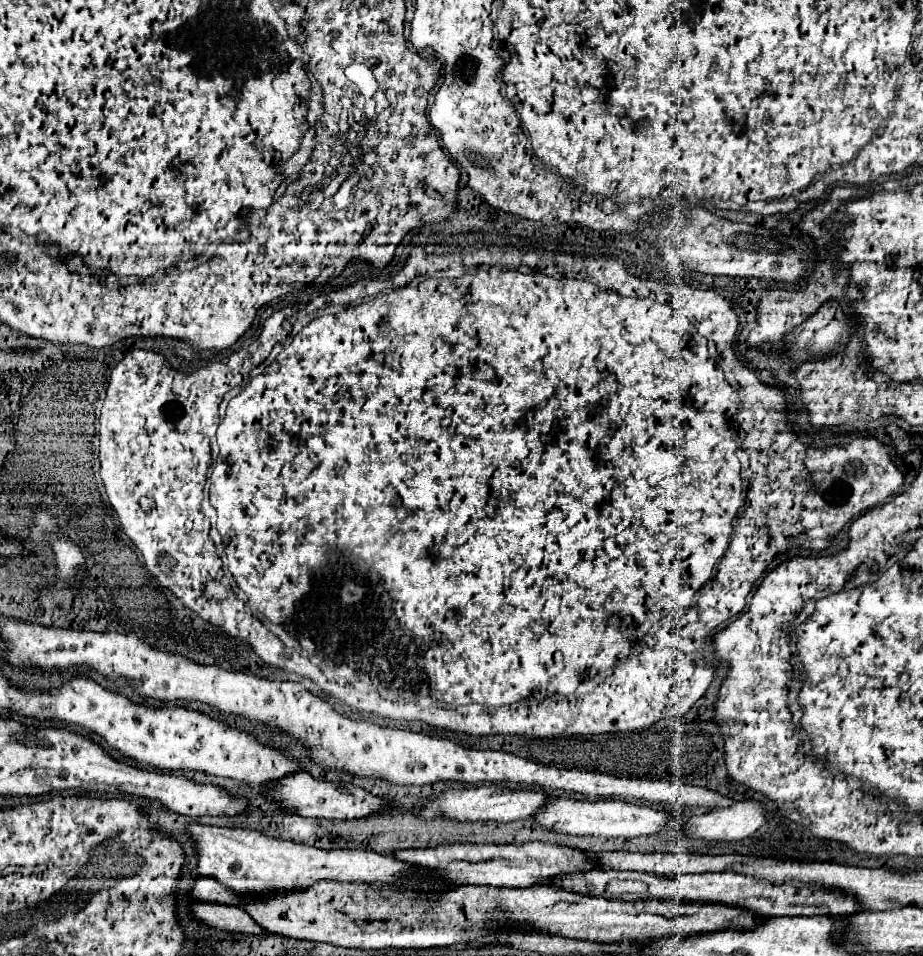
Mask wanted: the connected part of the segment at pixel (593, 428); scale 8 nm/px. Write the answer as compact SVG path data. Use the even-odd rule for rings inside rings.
M562 253L562 255L572 255L572 261L570 261L570 271L566 271L566 273L567 273L567 274L566 274L566 275L565 275L565 276L564 276L564 277L561 277L561 278L560 278L560 281L558 281L558 279L552 279L552 277L544 277L544 275L542 275L542 273L538 273L538 271L530 271L530 269L526 269L526 271L524 271L524 273L520 273L520 271L518 271L518 269L494 269L494 267L482 267L482 269L474 269L474 271L468 271L468 273L466 273L466 275L462 275L462 277L460 277L460 279L430 279L430 278L431 278L431 277L430 277L430 276L428 276L428 275L425 275L425 274L424 274L424 275L420 275L420 274L419 274L419 275L417 275L417 276L416 276L416 277L415 277L415 278L414 278L414 279L412 279L412 280L411 280L411 281L410 281L410 282L409 282L409 283L408 283L408 284L407 284L407 285L406 285L406 286L403 286L403 287L400 287L400 288L397 288L397 289L392 289L392 287L391 287L391 282L390 282L390 280L391 280L391 278L389 278L389 279L387 279L387 280L383 280L383 281L377 281L377 282L376 282L376 280L372 280L372 279L369 279L369 282L368 282L368 280L367 280L367 279L366 279L366 278L361 278L361 279L363 279L363 280L364 280L364 281L363 281L363 286L364 286L364 289L362 289L362 284L353 284L353 285L351 285L351 286L347 286L347 287L344 287L344 288L342 288L342 289L340 289L340 290L338 290L338 291L336 291L336 315L334 315L334 313L328 313L328 315L320 315L320 317L314 317L314 319L312 319L312 321L310 321L310 323L308 323L308 325L306 325L306 327L302 327L302 331L300 331L300 333L298 333L298 335L296 335L296 337L294 337L294 339L292 339L292 341L290 341L290 343L288 343L288 345L284 345L284 347L282 347L282 351L280 351L280 353L278 353L278 355L276 355L276 357L274 357L274 361L270 361L270 363L266 363L266 367L264 367L264 369L262 369L262 371L260 371L260 373L256 373L256 375L252 375L252 379L250 379L250 381L248 381L248 383L246 383L246 385L244 385L244 387L242 387L242 391L240 391L240 393L238 393L238 394L236 394L236 395L235 395L235 396L233 396L233 397L232 397L232 399L230 399L230 403L228 403L228 407L226 407L226 408L225 408L225 409L223 409L223 410L222 410L222 409L221 409L221 403L222 403L222 399L223 399L223 397L224 397L224 395L226 395L226 393L228 393L228 391L230 391L230 389L232 389L232 387L236 387L236 385L238 385L238 383L240 383L240 381L244 381L244 379L248 379L248 377L250 377L250 371L252 371L252 369L254 369L254 367L258 367L258 365L260 365L260 363L263 363L263 362L264 362L264 361L265 361L265 360L266 360L266 359L267 359L267 357L268 357L268 356L269 356L269 354L270 354L270 352L271 352L271 351L272 351L272 349L273 349L273 348L274 348L274 347L275 347L275 346L276 346L276 345L278 345L278 344L283 344L283 343L284 343L284 342L285 342L285 341L286 341L286 339L287 339L287 336L288 336L288 335L289 335L289 334L290 334L290 332L291 332L291 330L292 330L292 327L293 327L293 324L294 324L294 322L295 322L295 321L296 321L296 315L294 315L294 314L295 314L295 313L294 313L294 311L293 311L293 307L292 307L292 306L286 306L286 307L284 307L284 308L282 308L282 309L280 309L280 310L278 310L278 311L276 311L276 312L274 312L274 313L273 313L273 314L272 314L272 315L271 315L271 316L270 316L270 317L269 317L269 318L268 318L268 319L267 319L267 320L266 320L266 321L265 321L265 322L264 322L264 324L263 324L263 329L262 329L262 332L261 332L261 334L260 334L260 336L259 336L259 337L258 337L258 339L257 339L257 340L256 340L256 341L254 341L254 342L253 342L253 343L252 343L252 344L251 344L251 345L250 345L250 346L249 346L249 347L248 347L248 348L246 348L246 349L240 349L240 351L236 351L236 352L233 352L233 353L232 353L232 354L231 354L231 355L230 355L230 357L226 357L226 359L220 359L220 361L212 361L212 363L208 363L208 365L206 365L206 367L200 367L200 369L194 369L194 371L190 371L190 373L184 373L184 371L178 371L178 369L172 369L172 367L170 367L170 363L168 363L168 361L166 361L166 357L164 357L164 355L160 355L160 353L156 353L156 351L146 351L146 349L134 349L134 351L130 351L130 353L128 353L128 355L126 355L126 357L124 357L124 359L122 359L122 361L120 361L120 363L118 363L118 365L116 365L116 367L114 367L114 369L112 369L112 373L110 373L110 381L108 381L108 391L106 391L106 399L104 399L104 405L102 405L102 411L100 411L100 475L102 475L102 481L104 481L104 487L106 487L106 493L108 493L108 499L110 499L110 503L112 503L112 507L114 507L114 509L116 509L116 511L118 511L118 513L120 513L120 523L122 523L122 527L124 527L124 533L126 533L126 535L128 535L128 537L130 537L130 539L132 539L132 543L134 543L134 545L136 545L136 547L138 547L138 549L140 549L140 553L142 553L142 555L144 555L144 561L146 561L146 569L148 569L148 571L150 571L150 573L152 573L152 575L154 575L154 577L156 577L156 579L158 579L158 581L160 581L160 585L164 585L164 587L166 587L166 589L170 589L170 591L172 591L172 593L174 593L174 595L176 595L176 597L178 597L178 599L182 599L182 601L184 601L184 605L186 605L186 607L190 607L190 609L192 609L192 611L196 611L196 613L198 613L198 615L200 615L200 617L202 617L202 619L206 619L206 621L210 621L210 623L214 623L214 625L218 625L218 627L222 627L222 629L224 629L224 631L226 631L226 633L228 633L228 635L230 635L230 637L238 637L238 639L242 639L242 641L246 641L246 643L248 643L248 645L250 645L250 647L252 647L252 649L254 649L254 651L256 651L256 653L258 653L258 657L260 657L260 659L262 659L262 661L264 661L264 663L268 663L268 665L272 665L272 667L280 667L280 669L286 669L286 671L292 671L292 673L296 673L296 675L302 675L302 677L308 677L308 679L312 679L312 681L314 681L314 683L316 683L316 685L318 685L318 687L322 687L322 691L324 691L324 693L330 693L330 695L332 695L332 697L338 697L338 699L342 699L342 701L344 701L344 703L346 703L346 705L350 705L350 707L356 707L356 709L358 709L358 711L362 711L362 713L376 713L376 715L382 715L382 717L390 717L390 719L408 719L408 721L410 721L410 719L412 719L412 721L424 721L424 723L430 723L430 725L434 725L434 727L444 727L444 729L452 729L452 731L462 731L462 733L468 733L468 735L492 735L492 733L504 733L504 735L506 735L506 733L516 733L516 735L526 735L526 737L556 737L556 735L598 735L598 733L614 733L614 731L636 731L636 729L646 729L646 727L650 727L650 725L652 725L652 723L656 723L656 721L660 721L660 719L668 719L668 717L680 717L680 715L684 715L684 713L686 713L686 711L688 711L688 709L690 709L690 707L692 707L692 705L694 705L694 703L696 703L696 701L698 701L698 699L700 699L700 697L702 697L702 695L704 695L704 693L706 693L706 689L708 689L708 685L710 685L710 683L712 683L712 679L714 679L714 671L716 671L716 667L714 667L714 665L710 665L710 663L706 663L706 661L704 661L704 643L706 643L706 639L708 639L708 635L710 635L710 631L712 631L712 629L714 629L714 627L716 627L716 625L720 625L720 623L722 623L722 621L726 621L726 619L730 619L730 617L734 617L734 615L738 615L738 613L740 613L740 611L742 611L742 609L744 609L744 605L746 605L746 595L748 595L748 594L749 594L749 593L750 593L750 591L751 591L751 589L752 589L752 585L754 585L754 581L756 581L756 579L758 579L758 577L760 577L760 575L762 575L762 573L764 573L764 571L766 571L766 569L768 569L768 565L770 565L770 563L772 563L772 561L774 561L774 559L776 559L776 557L778 557L778 555L780 555L780 553L784 553L784 551L788 551L788 549L804 549L804 551L824 551L824 549L828 549L828 545L830 545L830 543L832 543L832 541L834 541L834 537L836 537L836 535L838 535L838 533L840 533L840 531L842 531L842 527L844 527L844 525L846 525L846 523L848 523L848 521L850 521L850 519L852 519L852 517L856 517L856 515L858 515L858 513L862 513L862 511L864 511L864 509L868 509L868 507L874 507L874 505L880 505L880 503L886 503L886 501L888 501L888 499L890 499L890 497L892 497L892 495L894 495L894 493L896 493L896 491L898 491L898 489L900 489L900 487L902 487L902 483L904 483L904 475L902 475L902 473L900 473L900 471L898 471L898 469L896 469L896 467L894 467L894 463L892 463L892 461L888 461L888 451L890 451L890 447L888 447L888 445L884 445L884 443L880 443L880 441L878 441L878 439L854 439L854 441L852 441L852 443L848 443L848 445L842 445L842 447L832 447L832 449L810 449L810 447L806 447L806 445L802 445L802 443L800 443L800 441L798 441L798 435L796 435L796 433L794 433L794 431L790 431L790 429L788 429L788 425L786 425L786 415L784 415L784 407L786 407L786 405L784 405L784 395L782 395L782 391L780 391L780 389L774 389L774 387L766 387L766 385L764 385L764 383L760 383L760 381L744 381L744 385L748 385L748 405L752 405L752 413L760 413L760 417L758 417L758 421L756 421L756 419L740 419L740 421L738 421L738 389L740 389L740 387L738 387L738 383L736 383L736 381L728 381L728 373L726 373L726 371L728 371L728 369L726 369L726 367L724 367L724 363L726 363L726 361L730 361L730 359L734 359L734 361L738 361L738 363L740 363L740 365L742 365L742 367L746 367L746 365L745 365L745 366L744 366L744 364L743 364L743 363L742 363L742 362L741 362L741 361L740 361L740 360L739 360L739 358L738 358L738 357L737 357L737 356L736 356L736 355L735 355L735 353L734 353L734 351L733 351L733 341L734 341L734 335L736 335L736 329L738 329L738 315L736 315L736 313L734 313L734 309L732 309L732 305L730 305L730 303L728 303L728 301L726 301L726 299L722 299L722 297L720 297L720 295L718 295L718 293L714 293L714 291L698 291L698 289L692 289L692 286L690 286L690 285L688 285L688 284L679 284L679 285L676 285L676 284L669 284L669 283L663 283L663 282L661 282L661 281L654 281L654 283L658 283L658 285L660 285L660 289L658 289L658 291L654 291L654 285L648 285L648 283L646 283L646 281L653 281L653 280L651 280L651 279L649 279L649 278L647 278L647 279L643 279L643 281L642 281L642 279L640 279L640 278L637 278L637 277L632 277L632 273L631 273L631 271L630 271L630 270L629 270L629 269L628 269L628 268L627 268L627 267L626 267L626 266L625 266L625 262L624 262L624 261L625 261L625 260L626 260L626 258L628 258L628 255L626 255L626 254L624 254L624 253L622 253L622 254L620 254L620 255L619 255L619 256L617 256L617 257L602 257L602 256L600 256L600 259L592 259L592 257L590 257L590 256L588 256L588 257L582 257L582 256L580 256L580 255L574 255L574 254L566 254L566 253L564 253L564 254L563 254L563 253ZM206 477L208 477L208 480L209 480L209 482L210 482L210 503L212 503L212 505L214 505L214 507L212 507L212 505L210 505L210 503L208 503L208 501L206 501L206 499L204 499L204 485L206 485ZM686 591L692 591L692 593L694 593L694 596L693 596L693 598L692 598L692 599L691 599L691 600L690 600L690 595L686 595ZM602 671L606 671L606 673L608 673L608 677L604 677L604 681L600 681L600 677L596 677L596 675L600 675L600 673L602 673ZM586 679L588 679L588 681L590 681L590 683L592 683L592 691L588 691L588 693L582 693L582 691L580 691L580 689L576 689L576 687L578 687L578 683L582 683L582 681L586 681Z

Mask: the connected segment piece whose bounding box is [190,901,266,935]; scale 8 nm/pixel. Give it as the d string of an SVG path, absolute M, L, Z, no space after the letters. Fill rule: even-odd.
M192 903L192 917L216 931L228 933L246 933L246 935L264 935L266 931L244 913L240 907L220 905L220 903Z

